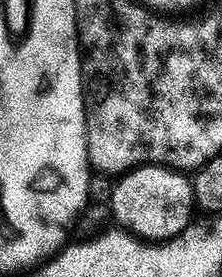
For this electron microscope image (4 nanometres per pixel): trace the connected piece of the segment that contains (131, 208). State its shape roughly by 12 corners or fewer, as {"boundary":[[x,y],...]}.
{"boundary":[[157,163],[115,182],[119,228],[151,243],[196,215],[189,174]]}

